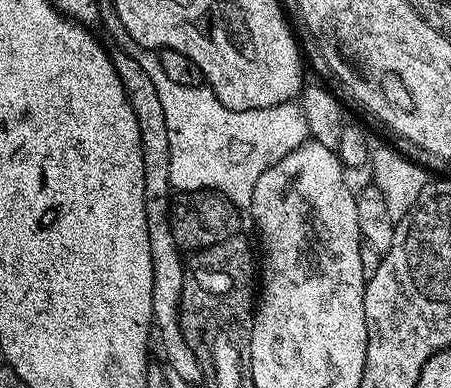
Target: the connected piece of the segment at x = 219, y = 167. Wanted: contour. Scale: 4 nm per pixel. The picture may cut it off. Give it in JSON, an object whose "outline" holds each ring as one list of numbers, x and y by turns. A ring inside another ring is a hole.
{"outline":[[161,62,137,63,143,64,161,98,165,127,169,129,169,178,176,193,217,192,240,210,250,209,257,178,309,138,305,110,298,102,234,112,215,97,212,88,174,83,162,70]]}

